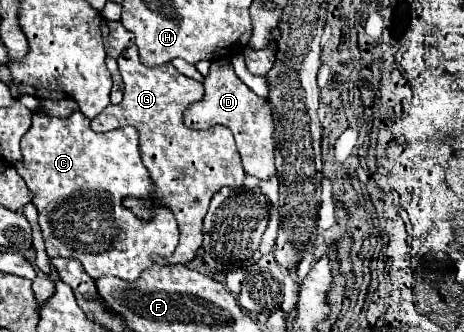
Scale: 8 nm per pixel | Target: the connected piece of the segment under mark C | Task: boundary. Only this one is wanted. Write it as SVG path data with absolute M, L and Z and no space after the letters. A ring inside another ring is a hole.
M72 112L66 118L34 114L30 130L22 136L22 154L24 154L24 162L16 166L16 172L26 180L28 188L34 192L34 206L38 208L40 214L38 222L50 258L54 256L76 258L94 280L104 274L110 274L132 282L140 278L140 274L150 264L154 264L150 260L152 254L162 254L162 256L174 254L180 232L168 208L156 204L152 208L154 220L142 222L132 214L132 210L122 206L122 200L128 196L146 198L152 194L152 180L138 152L136 128L124 126L118 130L96 134L90 128L90 120L84 118L80 112Z

